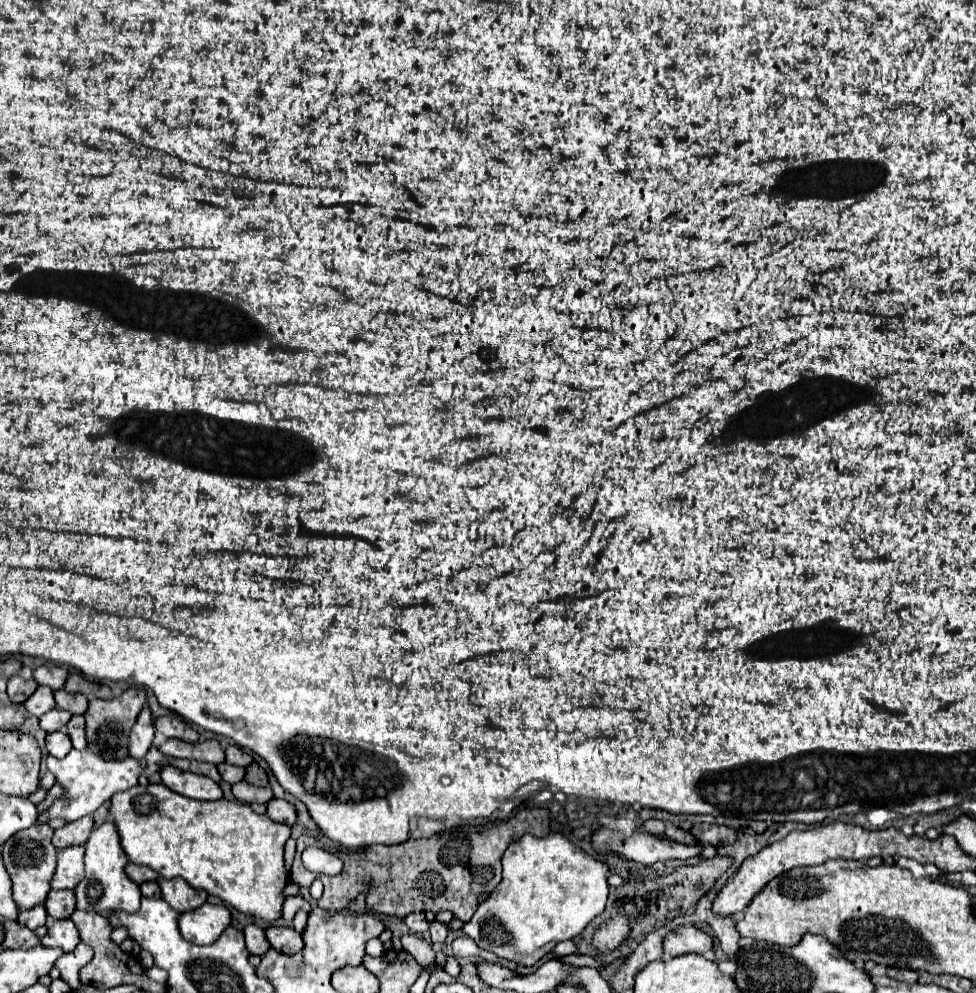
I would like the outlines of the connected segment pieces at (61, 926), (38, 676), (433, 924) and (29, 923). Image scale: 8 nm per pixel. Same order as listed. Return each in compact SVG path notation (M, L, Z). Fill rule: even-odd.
M58 919L50 925L46 937L42 939L42 945L46 947L60 947L66 953L74 951L74 947L80 943L80 935L72 919Z
M40 665L34 669L34 679L38 685L46 685L50 689L64 687L64 681L68 677L68 669L60 665Z
M434 919L434 921L430 921L430 935L432 935L432 941L434 941L434 943L444 941L446 933L448 933L448 925L446 925L446 923L436 921L436 919Z
M36 905L32 909L26 909L26 911L20 911L18 915L18 923L22 927L28 927L28 929L36 929L36 927L42 927L46 925L46 907L44 905Z

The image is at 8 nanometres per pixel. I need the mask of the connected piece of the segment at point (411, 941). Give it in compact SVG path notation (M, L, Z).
M408 933L408 935L402 935L400 941L402 941L404 951L408 951L420 965L426 967L426 965L432 965L432 963L434 963L434 951L432 951L432 945L426 943L422 937Z

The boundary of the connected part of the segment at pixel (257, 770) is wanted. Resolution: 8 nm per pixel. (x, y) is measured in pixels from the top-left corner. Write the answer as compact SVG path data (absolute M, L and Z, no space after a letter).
M250 765L246 769L246 781L252 783L252 785L258 785L258 787L266 787L268 785L268 775L260 765Z

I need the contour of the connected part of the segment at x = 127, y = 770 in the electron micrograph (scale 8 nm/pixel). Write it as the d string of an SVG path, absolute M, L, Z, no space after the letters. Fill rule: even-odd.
M72 749L66 759L56 759L49 755L46 760L48 769L56 775L56 781L66 787L66 793L44 813L40 815L40 823L48 823L56 817L64 817L66 821L76 821L80 817L92 815L104 801L108 801L114 793L126 791L134 785L138 785L138 777L142 773L142 761L140 759L122 759L122 761L110 761L100 755L94 755L90 751L78 751Z

